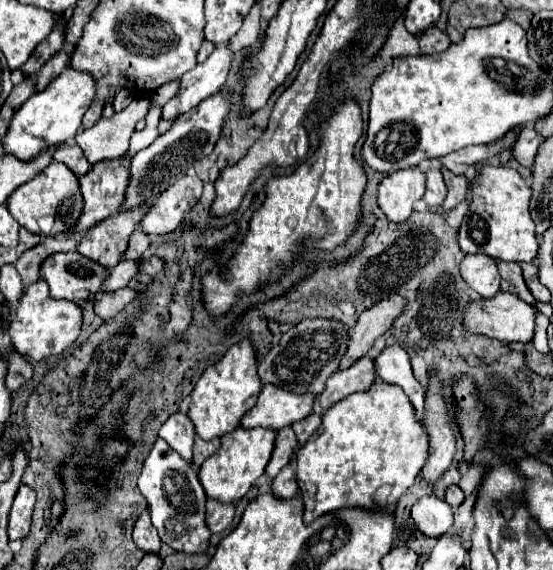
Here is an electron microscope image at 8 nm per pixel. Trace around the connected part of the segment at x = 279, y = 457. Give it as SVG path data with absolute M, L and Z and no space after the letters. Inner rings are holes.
M291 427L287 429L281 429L279 435L277 435L277 441L275 441L275 449L273 449L273 457L269 461L269 465L265 467L265 475L269 477L275 477L285 465L291 463L295 451L297 451L299 443L295 439L295 433Z

